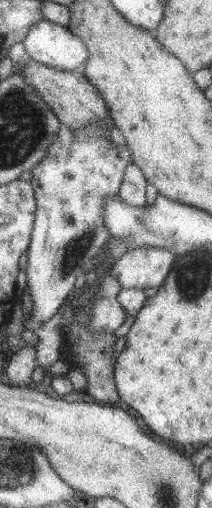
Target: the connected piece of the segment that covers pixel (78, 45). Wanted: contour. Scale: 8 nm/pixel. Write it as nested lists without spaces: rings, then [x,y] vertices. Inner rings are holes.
[[[42,19],[30,27],[22,43],[26,57],[32,61],[56,71],[83,71],[86,47],[65,27]]]

